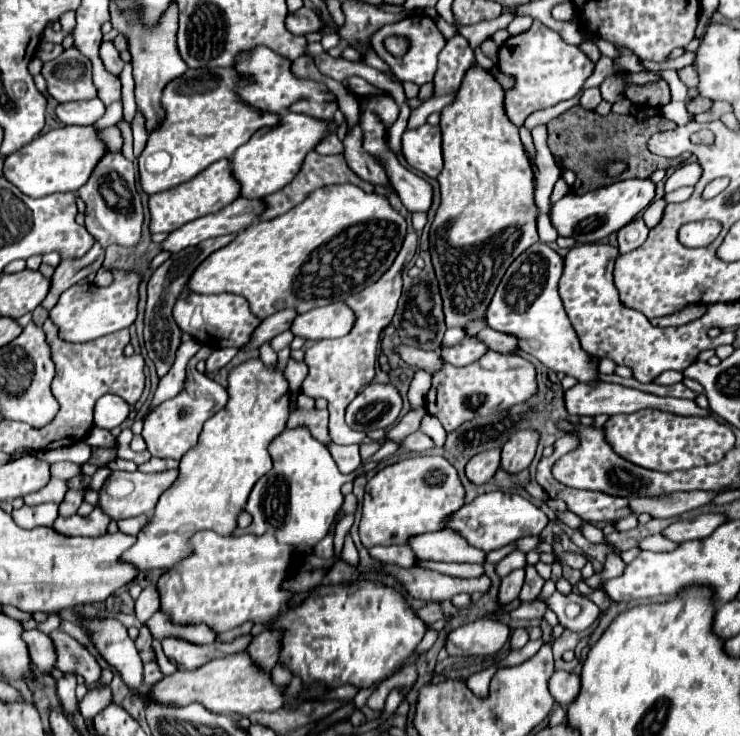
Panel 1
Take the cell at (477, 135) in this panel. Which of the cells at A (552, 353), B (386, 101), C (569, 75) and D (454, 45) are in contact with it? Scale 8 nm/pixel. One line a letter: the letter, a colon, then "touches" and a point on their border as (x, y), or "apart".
A: touches (504, 274)
B: apart
C: touches (505, 111)
D: touches (464, 76)

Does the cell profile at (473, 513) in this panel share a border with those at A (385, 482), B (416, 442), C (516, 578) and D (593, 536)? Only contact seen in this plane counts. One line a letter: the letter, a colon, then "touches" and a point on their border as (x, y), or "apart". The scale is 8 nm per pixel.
A: touches (452, 514)
B: apart
C: apart
D: apart

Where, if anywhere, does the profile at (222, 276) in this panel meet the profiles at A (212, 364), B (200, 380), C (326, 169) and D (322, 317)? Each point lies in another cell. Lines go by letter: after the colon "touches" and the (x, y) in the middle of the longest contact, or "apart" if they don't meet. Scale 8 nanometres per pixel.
A: apart
B: apart
C: touches (317, 189)
D: touches (322, 305)

